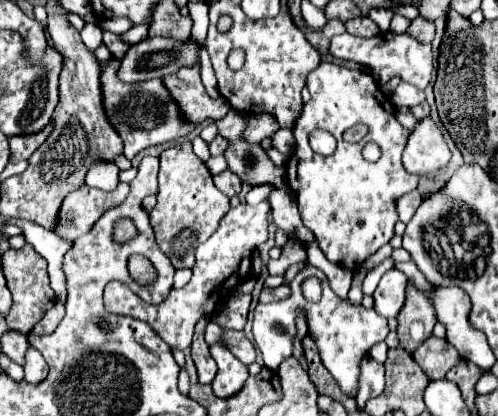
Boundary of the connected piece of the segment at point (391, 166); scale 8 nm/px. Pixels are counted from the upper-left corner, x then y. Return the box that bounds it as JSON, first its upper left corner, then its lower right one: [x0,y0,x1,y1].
[287,62,419,270]

